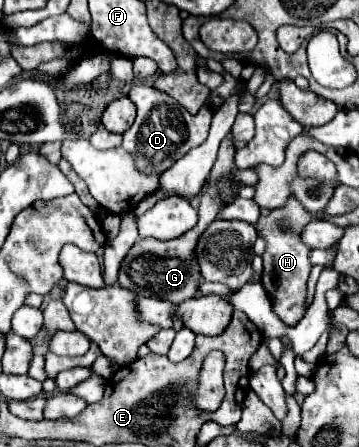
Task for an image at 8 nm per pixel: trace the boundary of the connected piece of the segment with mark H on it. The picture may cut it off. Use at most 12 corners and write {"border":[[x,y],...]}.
{"border":[[295,200],[261,216],[263,286],[273,312],[295,326],[305,314],[313,216]]}

